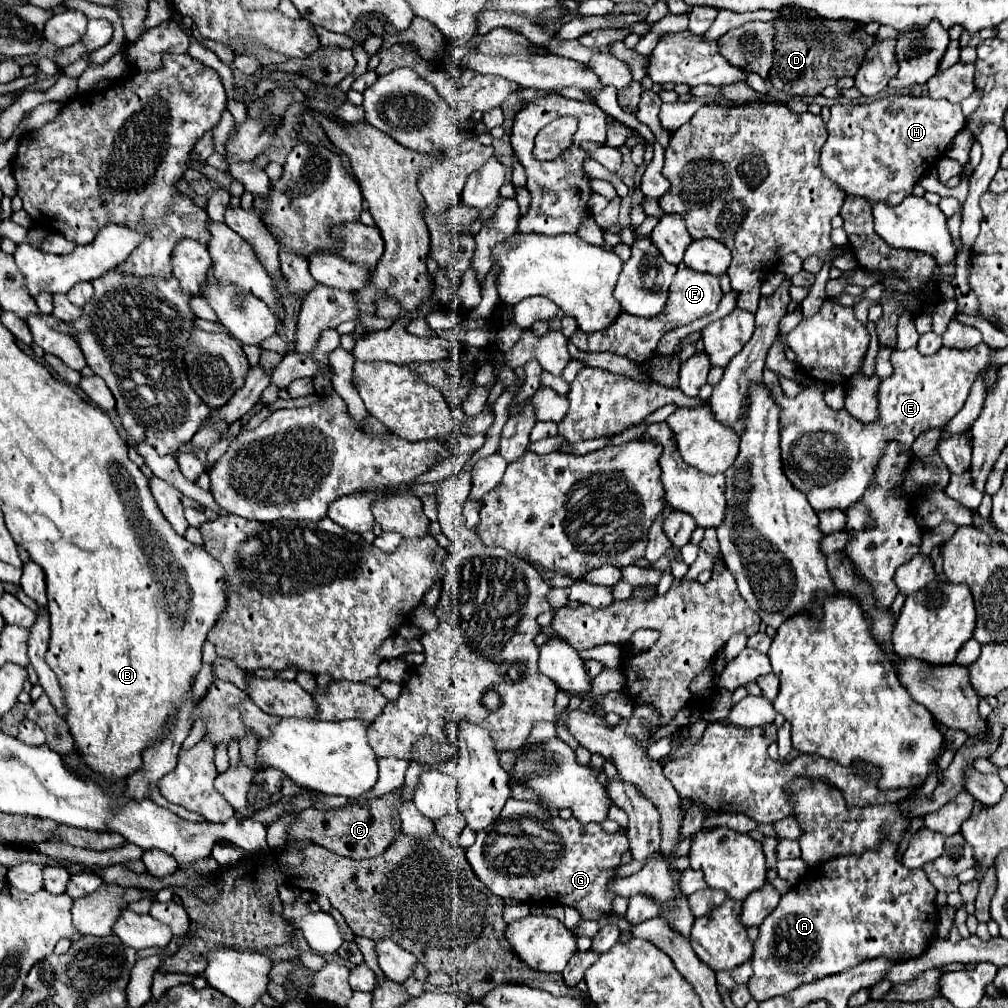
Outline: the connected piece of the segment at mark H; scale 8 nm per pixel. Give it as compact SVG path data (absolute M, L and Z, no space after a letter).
M884 96L870 104L836 104L830 108L830 112L832 116L828 122L828 140L820 156L822 170L828 178L838 182L846 194L866 198L872 206L876 202L898 206L906 196L910 196L922 174L940 158L944 158L954 136L966 126L960 104L952 104L948 100L932 100L930 96Z

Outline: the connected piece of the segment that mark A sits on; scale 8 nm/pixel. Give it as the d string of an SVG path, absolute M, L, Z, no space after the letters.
M884 840L882 844L876 846L876 850L864 850L860 856L848 854L848 856L832 858L832 860L820 864L820 866L814 866L810 870L810 874L806 876L804 882L796 884L788 894L784 894L780 898L778 908L760 924L760 934L758 934L756 942L754 942L754 956L750 960L752 968L754 968L754 976L748 982L748 990L750 990L752 998L756 1002L764 1002L764 1000L770 1000L774 996L788 994L788 992L796 990L802 984L810 984L810 982L816 982L816 980L820 980L824 976L832 976L832 974L844 972L844 970L848 970L852 966L858 966L860 962L864 962L868 958L878 958L878 956L888 956L888 958L898 958L898 956L902 956L902 958L916 958L916 956L920 956L930 946L932 936L934 936L934 930L936 930L936 906L934 906L936 890L930 884L930 880L928 880L928 876L924 874L922 868L910 870L910 868L902 866L896 858L898 858L898 844Z

